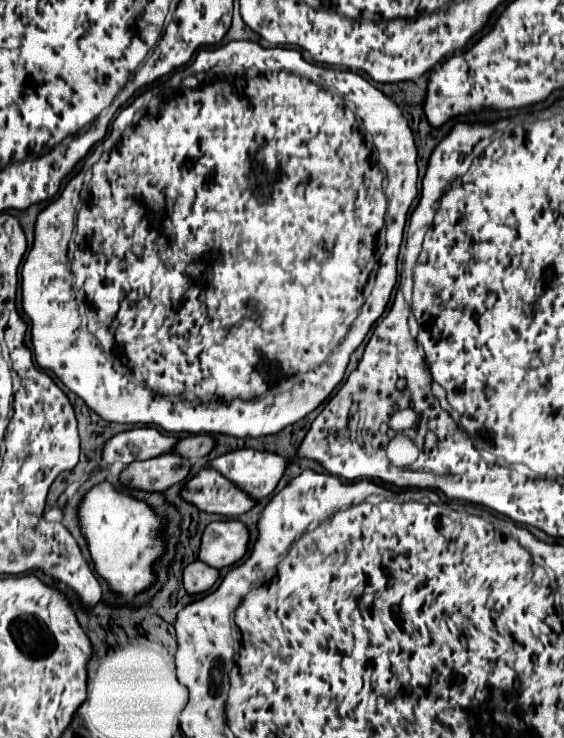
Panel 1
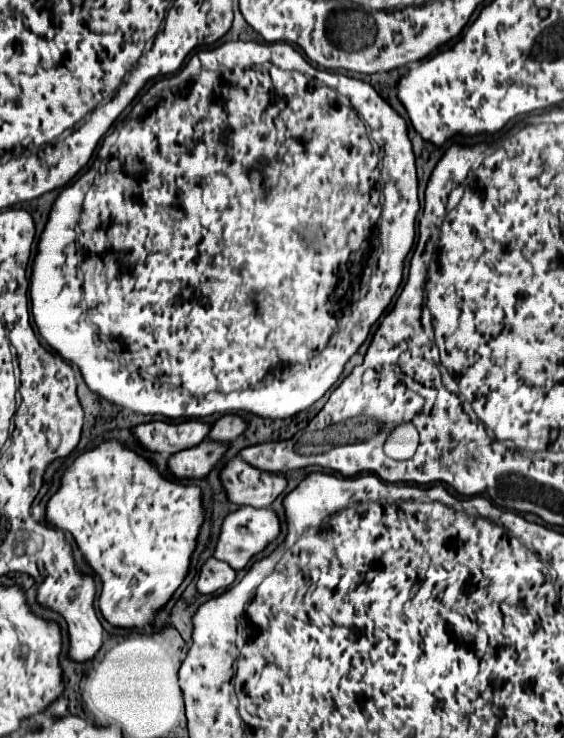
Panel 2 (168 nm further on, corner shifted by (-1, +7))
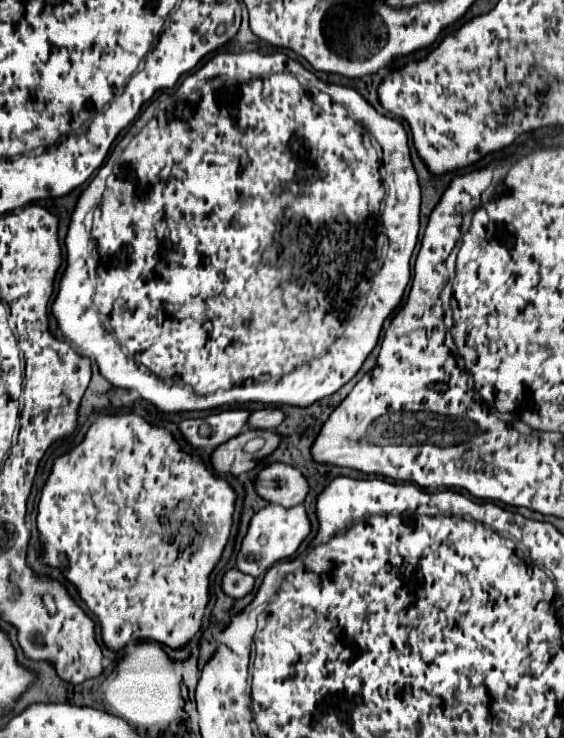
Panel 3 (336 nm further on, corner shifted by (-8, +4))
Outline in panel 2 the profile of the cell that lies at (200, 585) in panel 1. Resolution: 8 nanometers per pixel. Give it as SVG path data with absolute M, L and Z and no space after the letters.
M210 557L200 569L196 589L204 595L212 595L216 591L228 589L232 585L234 577L236 577L236 571L228 563Z

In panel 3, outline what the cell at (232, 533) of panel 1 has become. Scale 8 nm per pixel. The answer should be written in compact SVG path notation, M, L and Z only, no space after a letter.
M269 504L253 516L253 520L249 524L249 532L243 538L241 552L237 556L237 568L241 572L257 578L257 576L265 574L273 564L293 558L293 554L297 552L301 542L309 536L309 532L311 532L311 522L305 512L305 506L283 508L277 504Z

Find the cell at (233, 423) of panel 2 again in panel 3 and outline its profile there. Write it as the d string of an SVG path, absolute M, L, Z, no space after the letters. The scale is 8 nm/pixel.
M263 408L251 414L249 418L249 428L265 428L265 430L275 430L281 426L285 420L285 412L281 408Z

